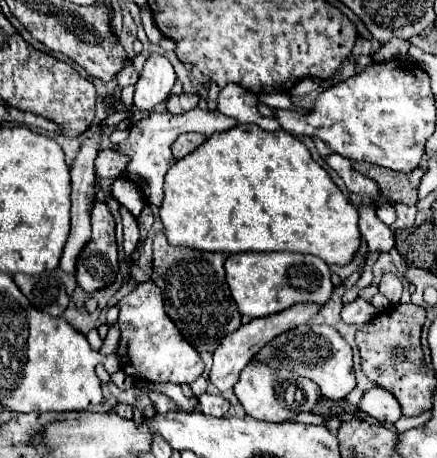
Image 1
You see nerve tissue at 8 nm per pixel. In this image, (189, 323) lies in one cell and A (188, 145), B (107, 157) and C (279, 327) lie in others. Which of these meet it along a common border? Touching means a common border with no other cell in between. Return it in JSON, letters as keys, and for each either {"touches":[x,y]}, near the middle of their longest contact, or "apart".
{"A":"apart","B":"apart","C":{"touches":[225,336]}}

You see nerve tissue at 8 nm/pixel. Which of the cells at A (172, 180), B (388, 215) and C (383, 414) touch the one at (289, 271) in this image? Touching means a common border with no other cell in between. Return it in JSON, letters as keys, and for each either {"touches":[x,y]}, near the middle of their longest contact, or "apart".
{"A":{"touches":[283,251]},"B":"apart","C":"apart"}

